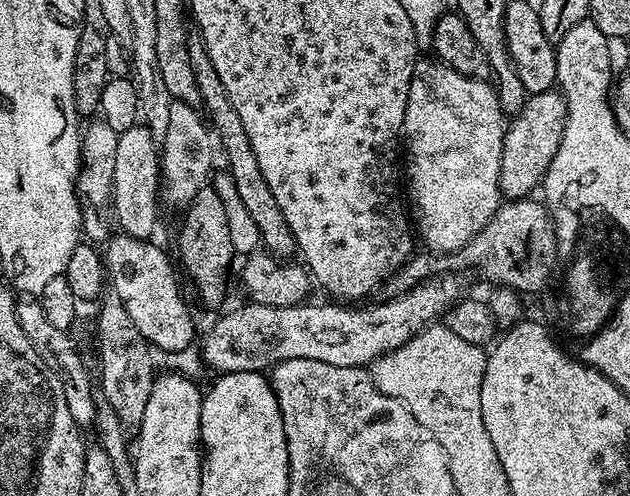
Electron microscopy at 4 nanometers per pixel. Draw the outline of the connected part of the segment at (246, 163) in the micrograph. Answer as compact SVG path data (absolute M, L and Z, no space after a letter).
M201 34L189 35L186 47L190 53L192 72L196 76L196 88L201 109L208 119L208 126L220 147L220 154L226 157L225 169L236 182L236 192L240 192L240 200L244 200L244 208L248 208L256 228L260 228L261 245L267 254L279 260L290 260L295 257L298 245L292 236L292 228L284 220L284 212L280 212L280 204L276 204L276 196L272 196L272 188L268 188L268 180L264 180L264 172L260 172L260 164L256 161L256 152L252 152L252 140L248 140L248 132L244 132L244 124L236 108L232 108L232 100L228 100L228 92L224 92L224 83L216 68L212 68L212 60L202 42Z

